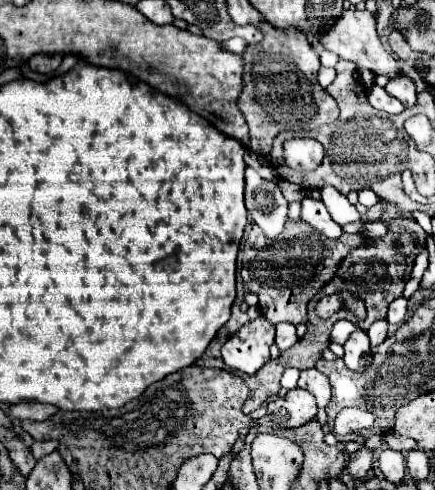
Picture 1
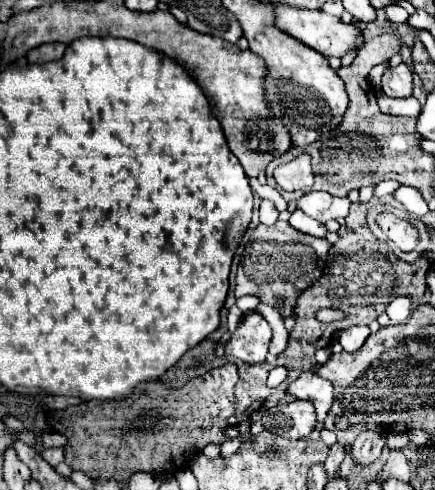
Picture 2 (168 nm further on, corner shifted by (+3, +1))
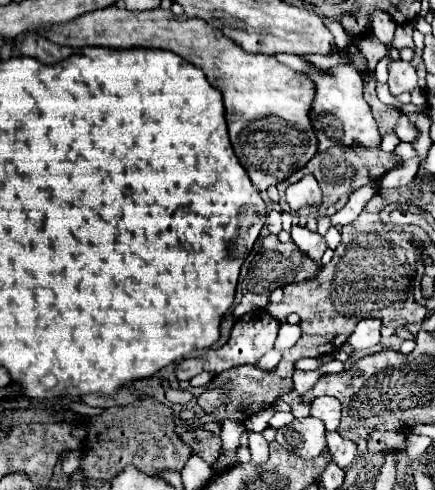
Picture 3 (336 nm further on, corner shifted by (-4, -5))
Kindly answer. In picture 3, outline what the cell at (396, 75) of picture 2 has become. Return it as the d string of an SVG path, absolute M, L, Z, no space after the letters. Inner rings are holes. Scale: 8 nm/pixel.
M391 60L389 62L389 90L393 96L399 96L403 92L411 92L417 88L417 72L413 64L403 60Z

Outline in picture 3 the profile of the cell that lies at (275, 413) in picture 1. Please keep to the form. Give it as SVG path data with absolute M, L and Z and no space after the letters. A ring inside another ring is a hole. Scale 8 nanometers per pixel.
M311 416L295 418L289 426L277 430L277 442L303 460L313 460L327 450L325 426Z

